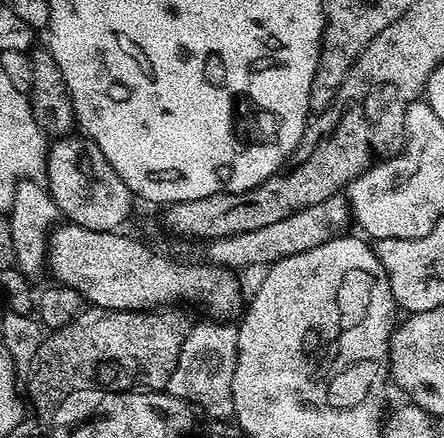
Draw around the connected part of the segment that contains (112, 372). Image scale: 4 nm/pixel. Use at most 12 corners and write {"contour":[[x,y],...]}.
{"contour":[[89,305],[35,347],[33,408],[163,391],[187,309]]}

